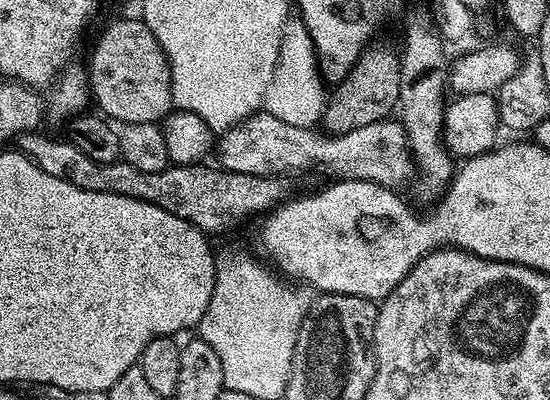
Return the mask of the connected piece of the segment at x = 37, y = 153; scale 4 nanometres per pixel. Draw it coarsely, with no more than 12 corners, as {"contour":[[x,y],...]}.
{"contour":[[19,135],[35,165],[148,202],[211,236],[274,210],[279,176],[208,164],[141,172],[62,137]]}

